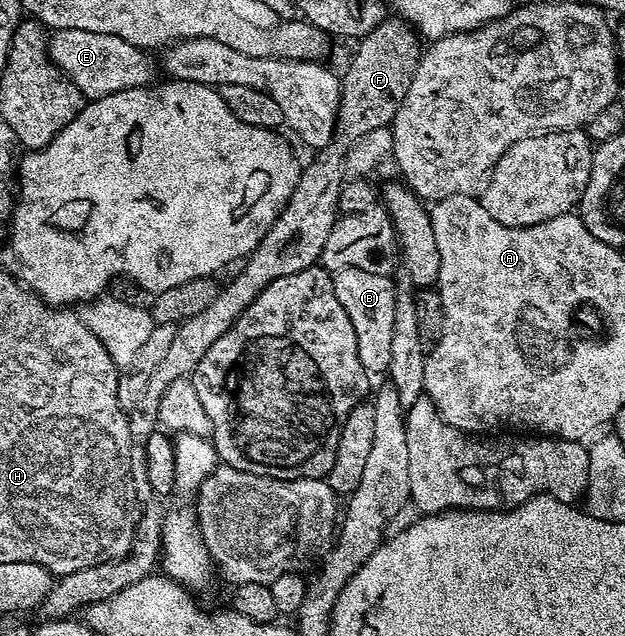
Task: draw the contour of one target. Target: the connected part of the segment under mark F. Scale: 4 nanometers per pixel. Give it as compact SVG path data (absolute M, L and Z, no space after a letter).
M390 16L387 17L385 22L380 23L376 28L372 28L372 32L368 32L357 43L358 51L351 56L350 67L347 68L346 75L343 73L340 78L342 100L338 105L338 123L334 125L333 138L327 146L321 147L315 153L318 155L315 156L314 162L308 163L307 166L305 163L301 167L298 183L292 192L292 196L286 201L286 207L282 209L270 231L262 237L257 248L241 263L241 266L243 265L242 271L227 286L223 285L219 289L216 300L212 304L208 304L208 308L204 308L202 314L192 316L175 329L172 336L172 345L168 347L168 352L164 352L164 360L160 360L156 372L152 372L152 380L148 380L148 389L144 392L144 396L135 408L127 413L131 440L130 455L133 462L131 469L136 473L139 505L136 532L128 552L123 558L114 558L111 562L101 562L87 570L77 570L71 574L61 575L48 592L48 596L42 601L40 613L43 614L41 616L43 619L57 620L71 617L76 613L74 611L78 609L78 611L81 611L100 600L108 600L108 596L116 596L116 592L124 592L124 588L128 588L128 584L136 584L136 580L144 580L147 575L155 571L161 557L163 520L166 515L166 508L163 508L161 497L158 496L150 484L145 460L145 445L148 444L148 438L159 429L160 396L164 396L168 384L172 384L181 378L190 378L193 375L196 364L200 364L204 352L208 352L208 348L212 348L212 344L216 344L216 340L220 340L220 336L224 336L224 332L228 332L228 328L232 328L232 324L246 311L248 304L252 304L252 300L256 300L256 296L260 296L260 292L264 292L264 288L268 288L268 284L272 284L272 280L280 280L280 276L292 276L296 272L304 272L304 268L315 265L321 259L324 244L328 240L328 232L332 232L332 228L340 217L338 201L340 200L340 188L348 178L346 167L348 152L360 140L360 136L368 136L368 132L376 132L376 128L384 128L393 123L396 112L404 104L404 96L408 96L408 88L412 88L412 76L416 76L416 68L420 57L418 42L420 43L420 35L409 22L398 16Z

